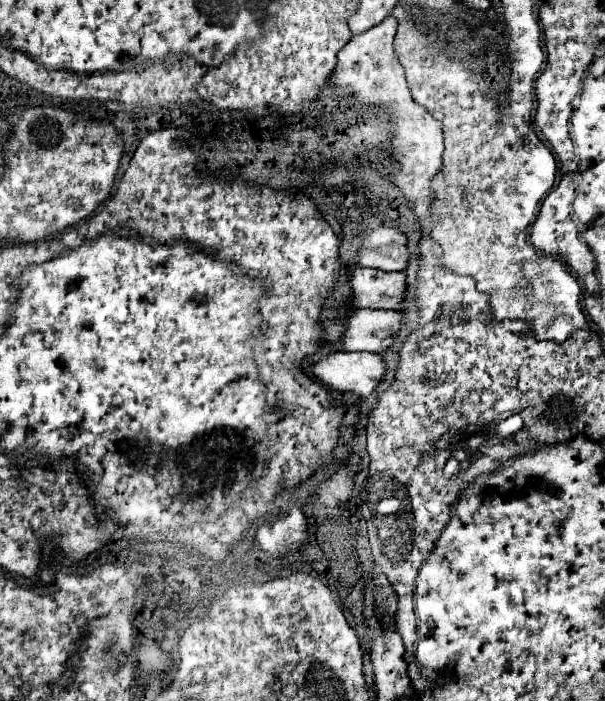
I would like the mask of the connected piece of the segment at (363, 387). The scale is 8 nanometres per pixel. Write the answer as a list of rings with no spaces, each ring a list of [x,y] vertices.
[[[334,352],[312,364],[312,374],[338,392],[368,396],[386,372],[382,358],[370,352]]]

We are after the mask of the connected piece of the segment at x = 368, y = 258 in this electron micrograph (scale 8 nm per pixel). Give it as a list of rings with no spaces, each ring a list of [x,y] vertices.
[[[394,228],[370,230],[358,248],[358,264],[378,270],[404,270],[408,264],[406,236]]]

